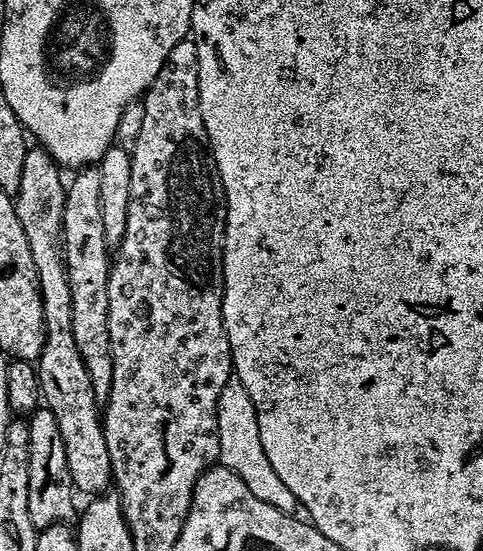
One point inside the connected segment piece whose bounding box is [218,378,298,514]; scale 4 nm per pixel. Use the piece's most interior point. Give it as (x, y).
(240, 445)

